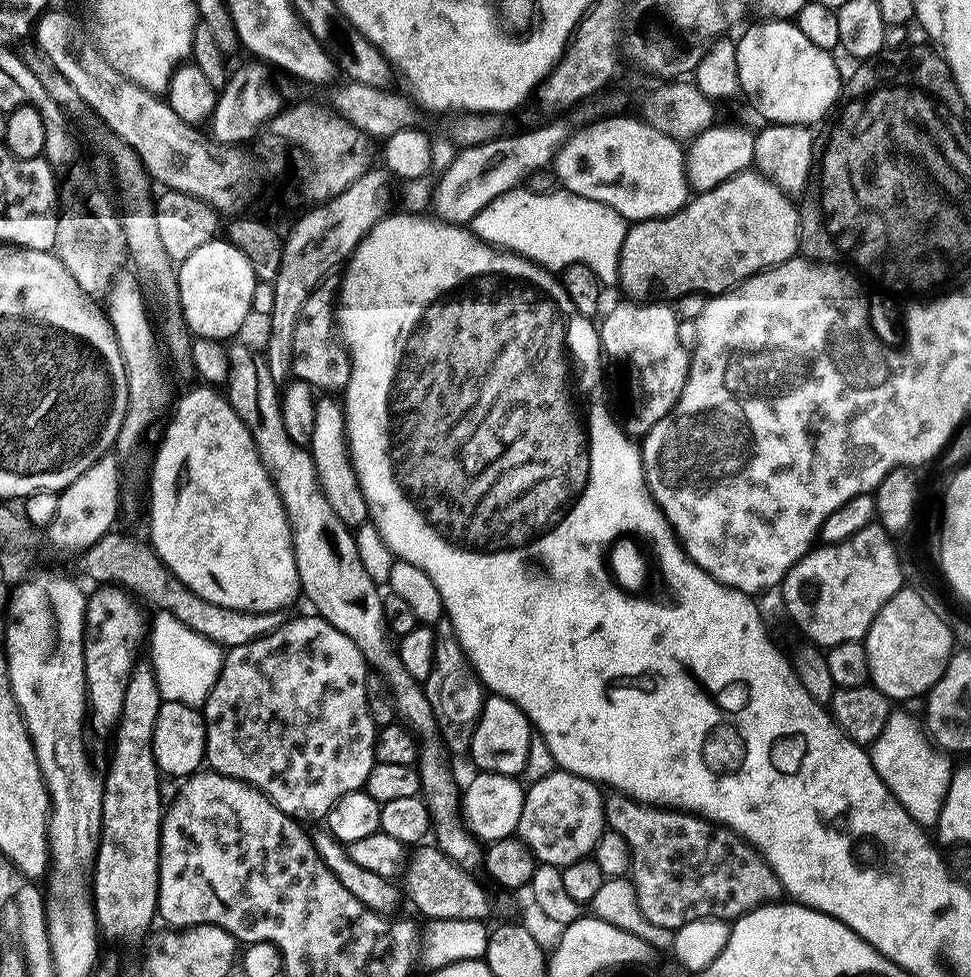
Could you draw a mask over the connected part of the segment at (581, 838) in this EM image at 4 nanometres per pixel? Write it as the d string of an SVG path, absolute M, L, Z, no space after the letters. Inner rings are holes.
M563 770L552 772L541 780L531 781L524 793L524 805L516 827L520 843L540 864L552 864L561 870L567 864L591 857L596 843L606 831L605 799L600 796L599 790L593 781Z

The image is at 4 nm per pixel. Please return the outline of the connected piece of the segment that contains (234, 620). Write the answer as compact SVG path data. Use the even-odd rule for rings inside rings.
M118 532L104 535L96 544L85 549L81 556L82 568L92 579L98 582L120 582L154 604L155 609L168 611L188 628L226 648L245 645L246 642L272 633L288 620L283 609L272 612L244 612L205 602L175 577L171 577L168 569L147 545L128 542L127 538L118 535Z

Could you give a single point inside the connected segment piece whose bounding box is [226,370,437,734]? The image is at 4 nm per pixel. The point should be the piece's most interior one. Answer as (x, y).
(331, 574)

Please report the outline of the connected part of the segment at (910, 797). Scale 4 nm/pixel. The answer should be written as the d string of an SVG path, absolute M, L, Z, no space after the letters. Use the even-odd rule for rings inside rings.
M894 710L888 715L882 734L870 745L870 755L874 770L882 782L894 794L894 798L914 818L921 828L928 830L939 825L944 799L952 781L954 764L943 751L937 750L930 743L921 721L908 712Z

